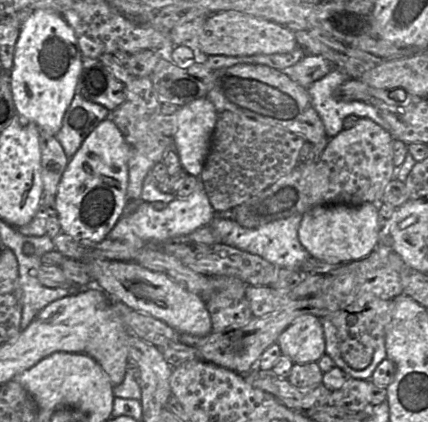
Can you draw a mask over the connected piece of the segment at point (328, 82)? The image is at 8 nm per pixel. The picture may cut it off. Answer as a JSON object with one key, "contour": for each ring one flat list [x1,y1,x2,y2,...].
{"contour":[[334,67,324,77,308,87,308,94,315,111,321,118,328,138,335,137,343,128,343,120,350,115,368,118,390,133,389,124,370,104,361,101,340,101,335,98,335,90,350,79,344,72]]}

